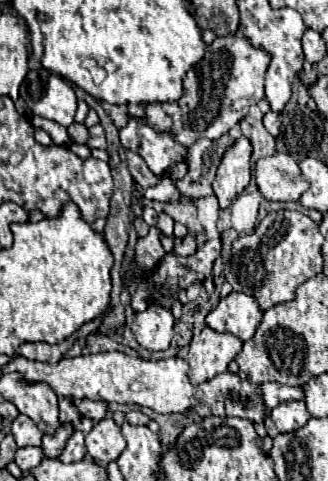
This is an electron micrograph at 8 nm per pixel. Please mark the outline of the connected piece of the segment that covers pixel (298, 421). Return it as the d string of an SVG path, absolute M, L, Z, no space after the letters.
M287 401L287 405L277 405L271 411L271 419L279 433L291 433L303 427L311 419L311 415L303 401Z

